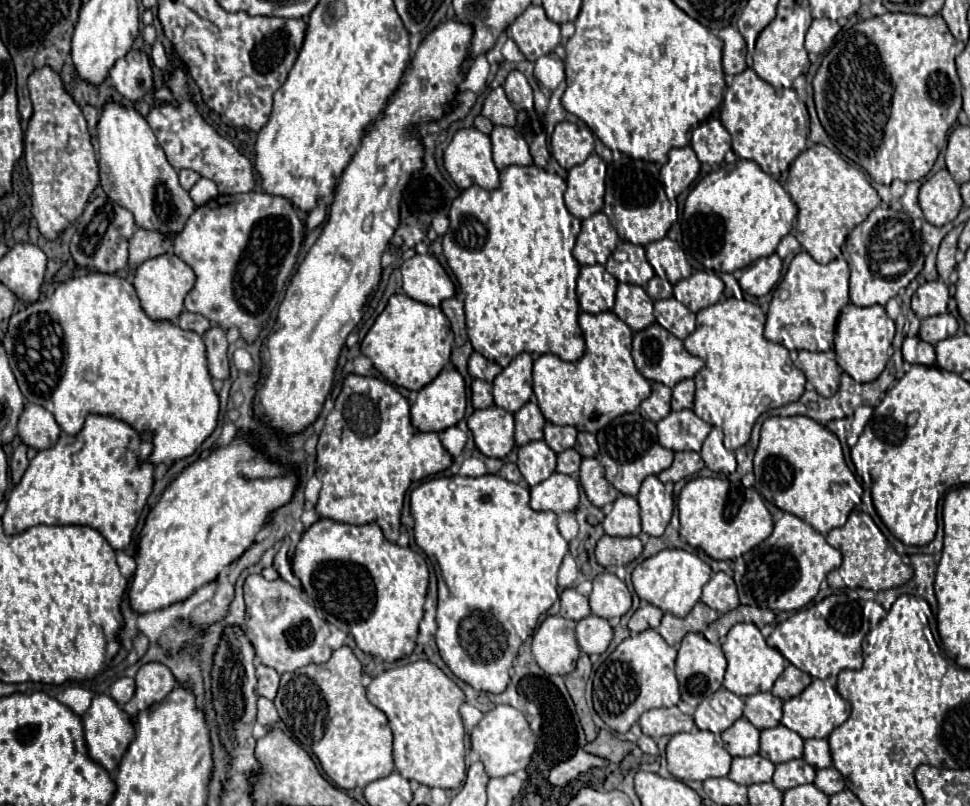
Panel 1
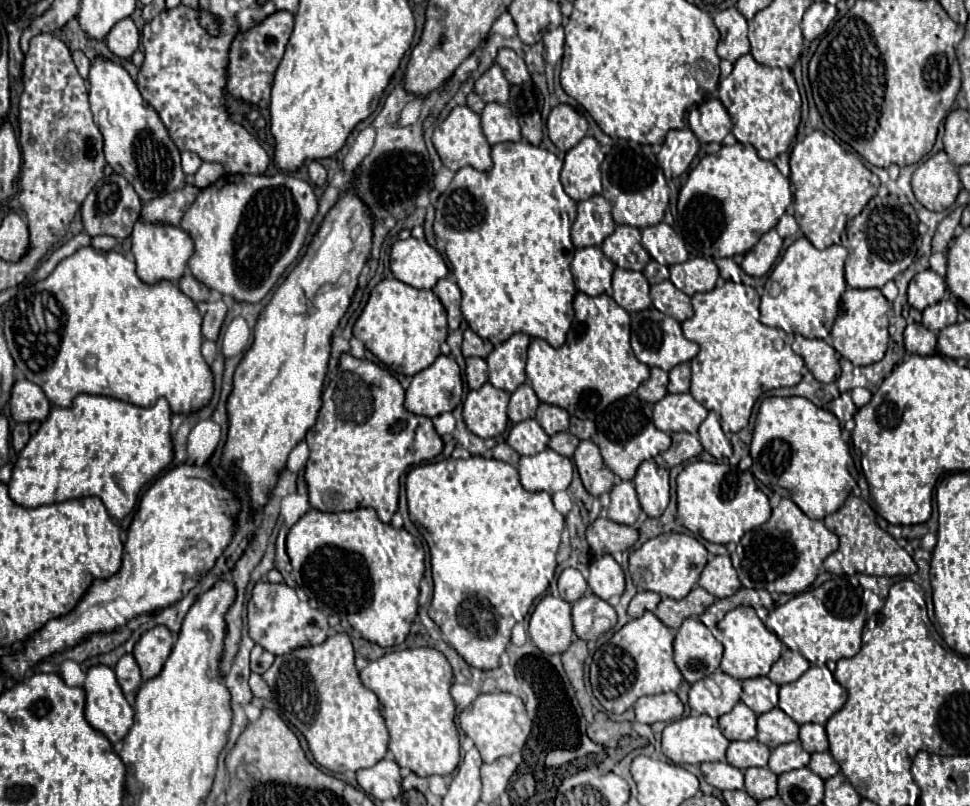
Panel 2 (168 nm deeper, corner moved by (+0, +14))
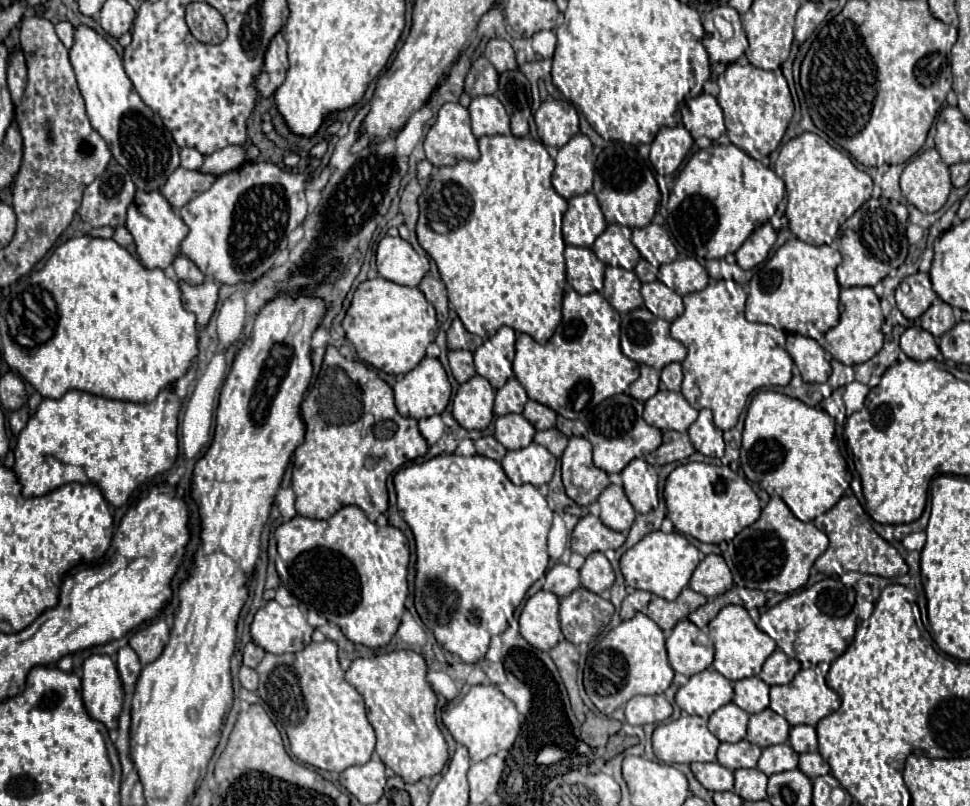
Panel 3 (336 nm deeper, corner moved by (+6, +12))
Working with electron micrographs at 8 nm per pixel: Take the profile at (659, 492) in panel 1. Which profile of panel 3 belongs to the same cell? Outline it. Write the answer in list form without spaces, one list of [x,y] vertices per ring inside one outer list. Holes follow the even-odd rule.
[[[643,458],[631,460],[623,472],[623,490],[633,508],[639,514],[647,514],[657,508],[657,470]]]

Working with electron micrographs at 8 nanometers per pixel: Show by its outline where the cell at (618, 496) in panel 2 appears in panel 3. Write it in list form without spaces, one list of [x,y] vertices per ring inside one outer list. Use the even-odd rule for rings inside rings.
[[[609,484],[601,494],[599,494],[599,506],[601,506],[601,522],[615,530],[615,532],[627,532],[631,524],[635,522],[637,512],[633,510],[631,502],[627,500],[625,492],[621,486]]]

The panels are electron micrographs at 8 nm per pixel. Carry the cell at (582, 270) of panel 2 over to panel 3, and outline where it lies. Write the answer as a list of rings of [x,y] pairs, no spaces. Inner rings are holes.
[[[567,246],[565,262],[567,262],[567,282],[573,286],[575,292],[579,294],[601,292],[605,264],[593,254],[593,250]]]

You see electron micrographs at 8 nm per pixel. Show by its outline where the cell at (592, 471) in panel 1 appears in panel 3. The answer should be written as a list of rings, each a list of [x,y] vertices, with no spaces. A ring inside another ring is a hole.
[[[579,436],[569,438],[569,446],[565,448],[565,452],[563,452],[563,456],[561,456],[561,478],[563,478],[565,494],[567,494],[573,502],[577,502],[579,506],[589,506],[591,502],[595,502],[597,496],[609,486],[609,476],[593,464],[589,440],[579,438]]]

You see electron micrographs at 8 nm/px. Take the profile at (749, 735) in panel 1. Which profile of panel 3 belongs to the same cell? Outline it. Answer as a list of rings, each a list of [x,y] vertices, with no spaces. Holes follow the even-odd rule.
[[[729,702],[709,716],[709,730],[721,742],[739,742],[747,734],[747,722],[749,714],[741,710],[737,704]]]

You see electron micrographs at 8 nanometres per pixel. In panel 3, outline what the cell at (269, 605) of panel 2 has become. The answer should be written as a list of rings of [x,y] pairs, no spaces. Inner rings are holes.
[[[275,600],[257,610],[251,624],[253,642],[271,654],[301,652],[301,648],[311,642],[311,634],[313,628],[307,624],[307,616],[297,606],[283,608]]]

